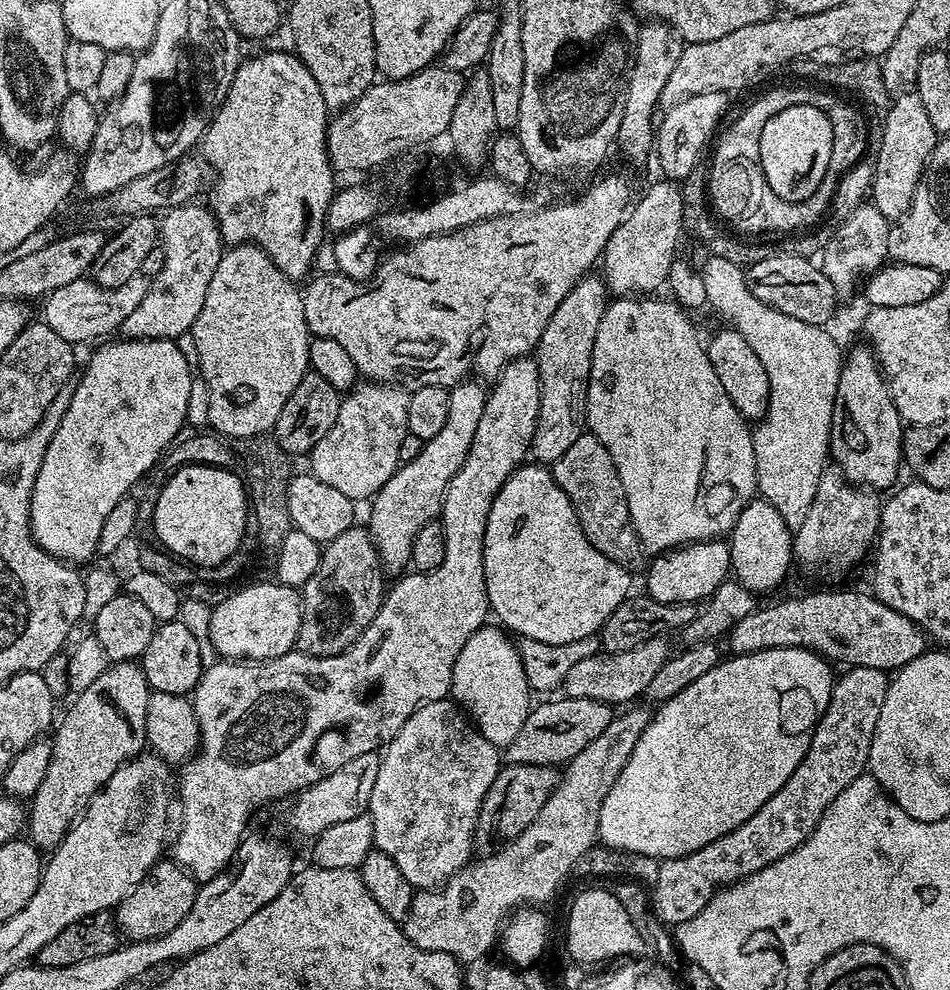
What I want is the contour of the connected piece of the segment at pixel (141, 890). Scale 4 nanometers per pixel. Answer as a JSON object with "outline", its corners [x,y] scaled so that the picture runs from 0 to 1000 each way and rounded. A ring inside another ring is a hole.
{"outline":[[[169,867],[157,879],[156,886],[140,901],[123,913],[120,928],[125,940],[135,944],[136,951],[161,949],[171,943],[179,943],[196,923],[200,923],[200,915],[204,915],[208,890],[180,867]]]}

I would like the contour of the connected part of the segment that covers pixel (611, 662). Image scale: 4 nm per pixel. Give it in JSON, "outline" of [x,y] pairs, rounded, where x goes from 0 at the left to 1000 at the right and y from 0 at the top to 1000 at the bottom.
{"outline":[[[689,642],[663,657],[654,659],[631,657],[623,664],[614,665],[613,669],[605,670],[596,681],[592,690],[593,702],[604,705],[625,705],[629,709],[638,709],[645,713],[660,712],[668,708],[665,707],[668,703],[677,704],[680,693],[684,693],[688,681],[697,677],[697,673],[704,665],[705,654],[703,655],[701,647],[699,642]]]}

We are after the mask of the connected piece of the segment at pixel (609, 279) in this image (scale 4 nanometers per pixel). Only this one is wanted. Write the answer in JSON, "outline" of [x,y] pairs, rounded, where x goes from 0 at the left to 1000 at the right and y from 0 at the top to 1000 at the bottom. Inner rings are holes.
{"outline":[[[696,183],[684,187],[675,200],[673,197],[636,249],[632,262],[636,271],[634,281],[645,298],[686,297],[702,288],[705,269],[714,257],[714,242],[718,239],[720,197],[713,185]]]}

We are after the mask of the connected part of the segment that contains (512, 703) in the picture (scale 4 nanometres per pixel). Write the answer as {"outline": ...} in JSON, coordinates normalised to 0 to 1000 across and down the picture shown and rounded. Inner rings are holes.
{"outline":[[[511,630],[491,646],[478,669],[475,682],[475,704],[494,723],[501,734],[518,753],[534,756],[545,743],[549,731],[560,716],[560,696],[557,693],[544,652],[523,631]]]}

